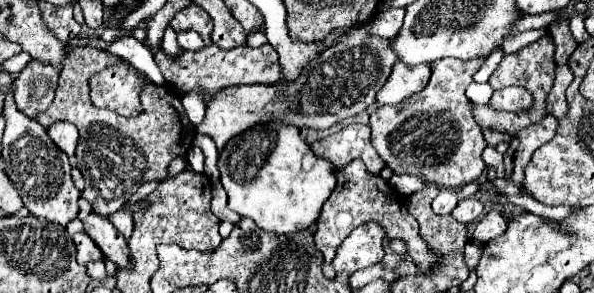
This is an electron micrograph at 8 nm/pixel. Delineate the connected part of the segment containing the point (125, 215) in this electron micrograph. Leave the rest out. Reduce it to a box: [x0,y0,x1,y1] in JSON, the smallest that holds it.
[111,199,145,239]

